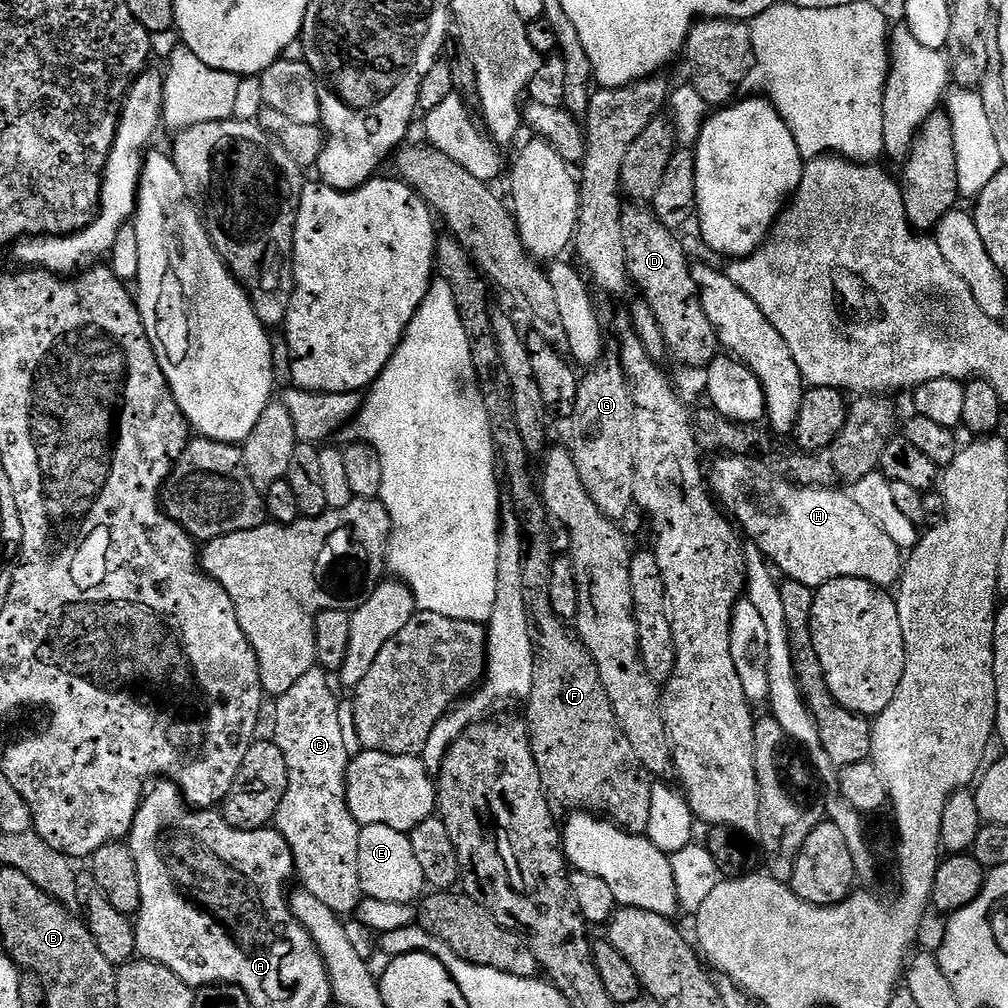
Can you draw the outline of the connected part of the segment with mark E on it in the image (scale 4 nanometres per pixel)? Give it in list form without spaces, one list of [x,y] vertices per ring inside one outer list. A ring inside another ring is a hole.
[[[365,824],[361,827],[358,838],[358,878],[361,893],[380,904],[419,901],[426,888],[422,865],[414,854],[414,846],[410,846],[409,833],[390,830],[390,826]]]

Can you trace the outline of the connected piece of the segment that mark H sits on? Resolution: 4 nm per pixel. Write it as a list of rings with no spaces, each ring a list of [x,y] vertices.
[[[724,454],[713,460],[716,461],[712,464],[712,472],[710,468],[711,495],[739,525],[743,535],[763,554],[765,560],[775,565],[781,573],[784,571],[783,575],[787,579],[802,582],[813,590],[840,576],[869,580],[876,587],[885,590],[899,585],[905,562],[902,549],[894,546],[893,540],[878,527],[878,522],[871,520],[847,491],[839,487],[813,488],[794,484],[781,478],[776,472],[767,472],[756,458]]]

